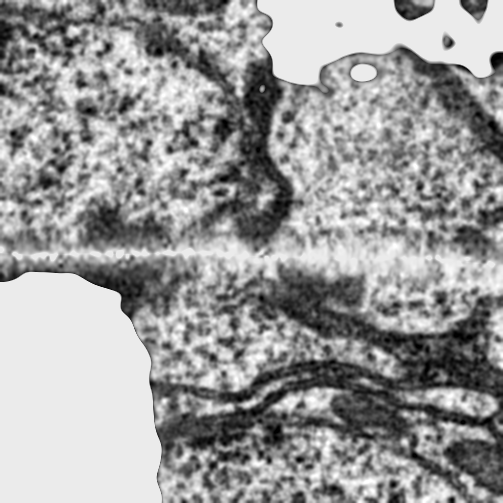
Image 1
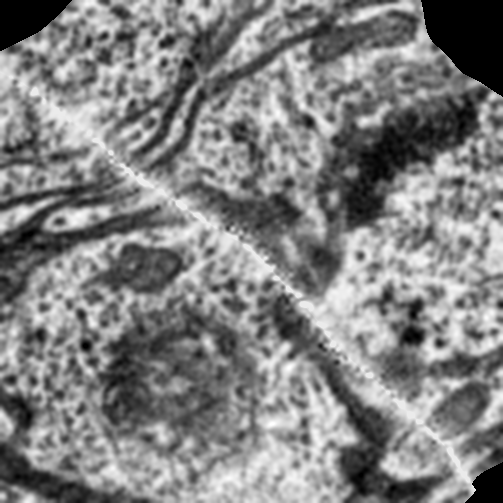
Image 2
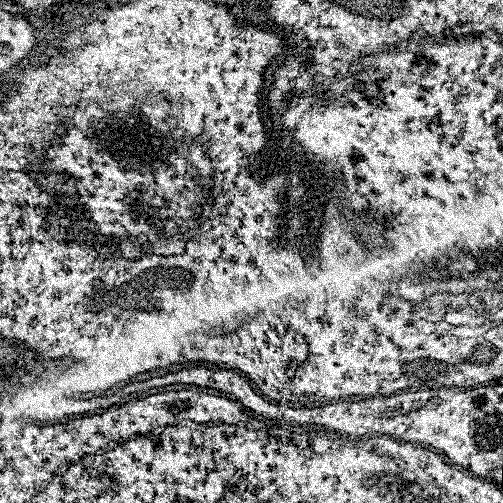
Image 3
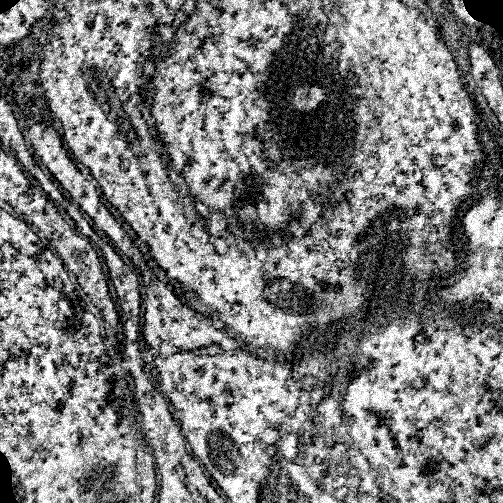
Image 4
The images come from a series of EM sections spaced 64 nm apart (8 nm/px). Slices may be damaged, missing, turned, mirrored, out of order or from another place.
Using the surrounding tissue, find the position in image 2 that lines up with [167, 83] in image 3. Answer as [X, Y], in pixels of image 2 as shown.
[273, 456]

